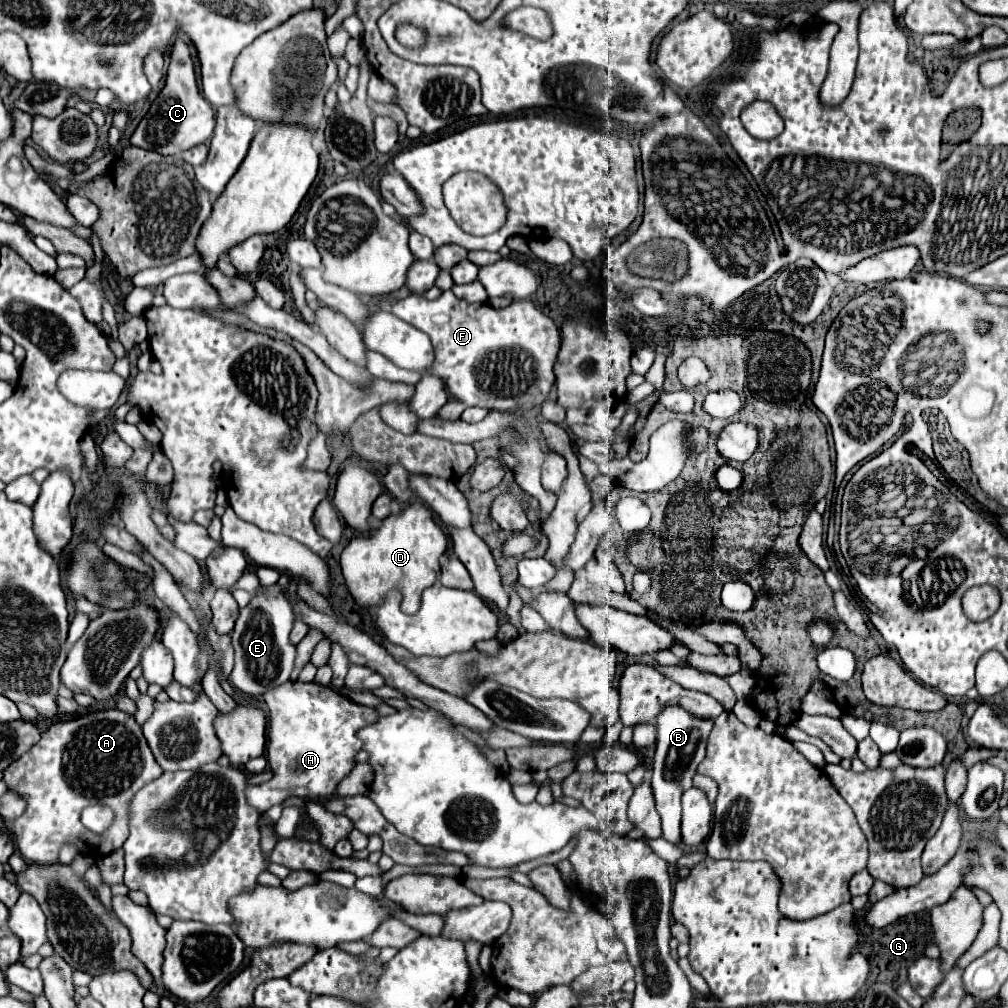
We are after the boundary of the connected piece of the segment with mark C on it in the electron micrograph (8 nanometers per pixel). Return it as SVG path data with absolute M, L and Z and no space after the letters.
M178 35L172 47L172 53L170 53L166 83L162 91L158 93L158 97L152 101L140 125L136 127L134 135L130 137L130 143L142 149L156 151L160 155L178 155L190 147L208 143L212 139L214 125L216 125L216 113L198 89L188 43L184 35Z

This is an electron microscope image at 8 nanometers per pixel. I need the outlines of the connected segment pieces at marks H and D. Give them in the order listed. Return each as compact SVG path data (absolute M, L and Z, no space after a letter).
M286 681L278 689L270 689L264 703L268 705L269 717L266 754L274 777L264 785L266 797L260 797L260 793L248 793L246 789L248 805L266 813L272 805L280 805L290 795L312 801L332 797L338 783L354 767L354 755L362 747L356 731L374 723L378 713L324 685L300 681Z
M412 501L408 503L398 515L390 515L382 521L382 527L378 531L370 531L370 533L358 533L356 537L352 537L352 541L346 545L346 549L340 555L340 565L342 565L342 573L346 579L346 585L352 593L352 597L362 605L362 607L370 607L370 605L378 605L382 601L382 597L386 595L388 589L398 589L404 599L402 599L402 611L404 613L416 613L420 607L420 595L426 587L434 585L438 573L440 573L440 565L438 559L440 555L446 551L448 547L448 535L446 531L436 523L434 511L426 505L422 505L420 501Z

